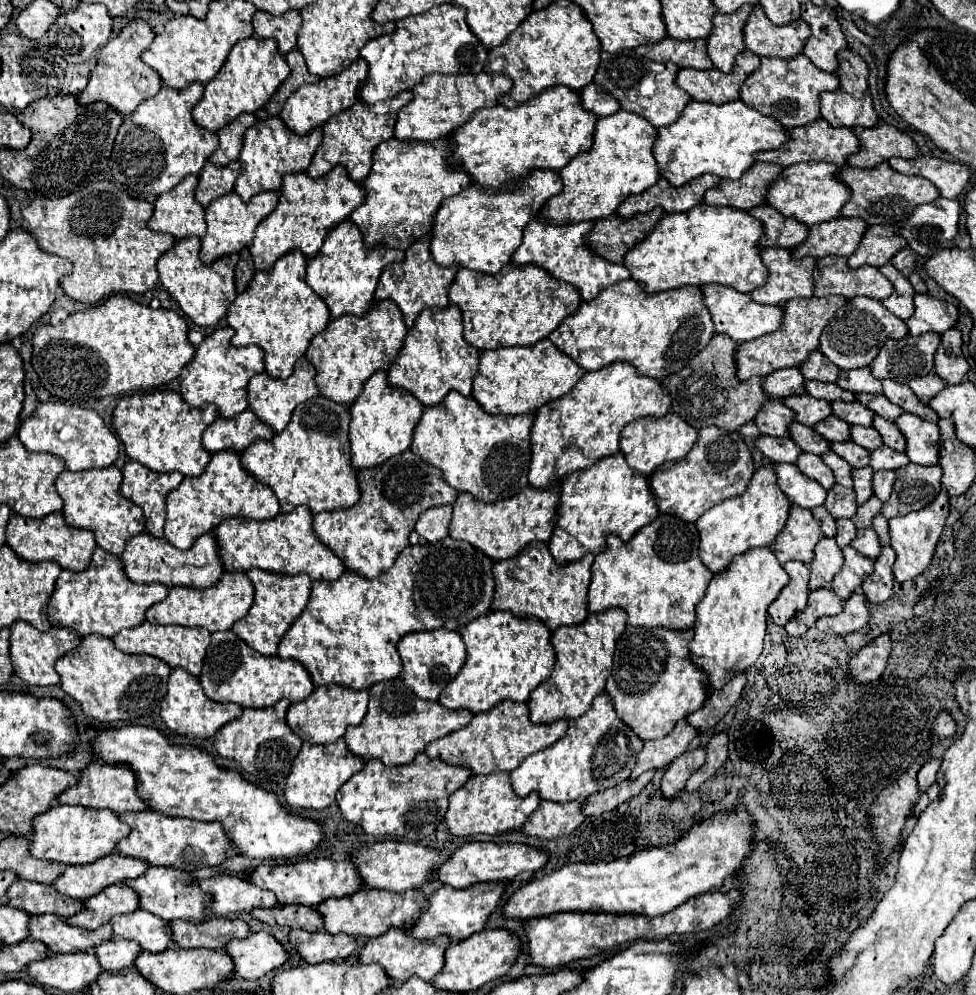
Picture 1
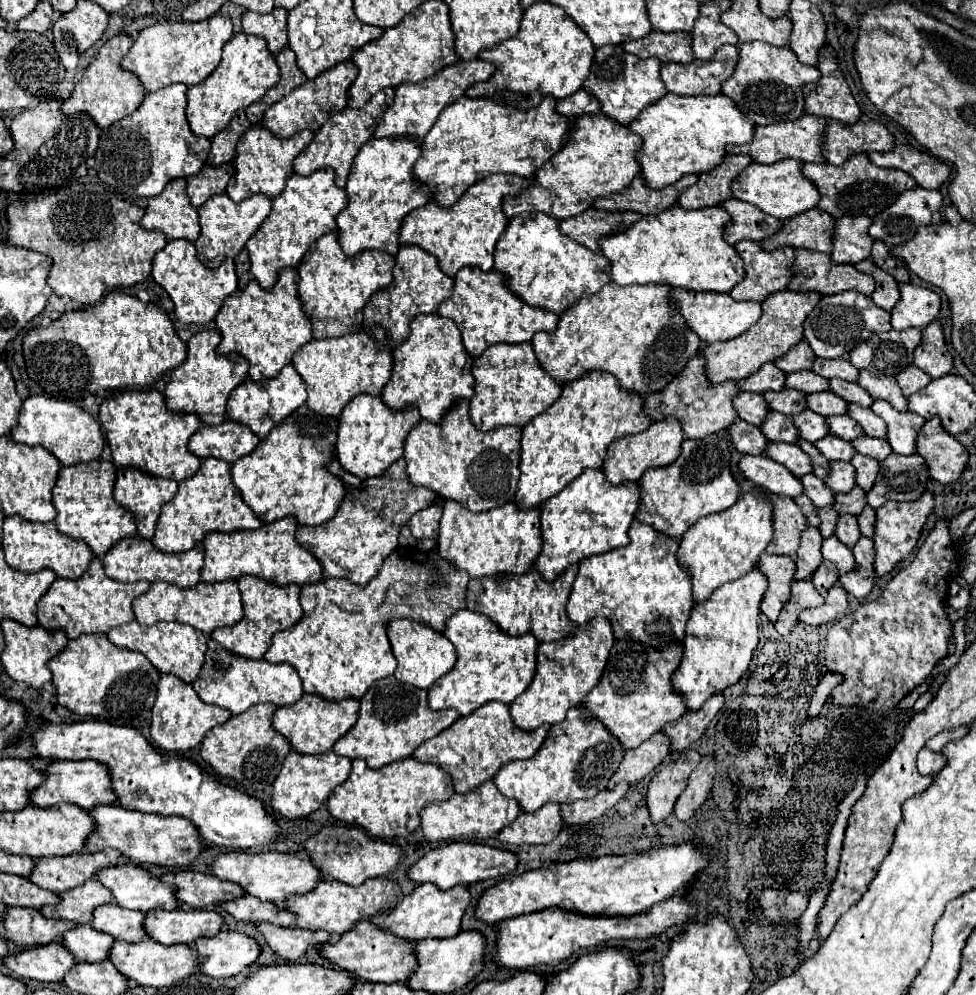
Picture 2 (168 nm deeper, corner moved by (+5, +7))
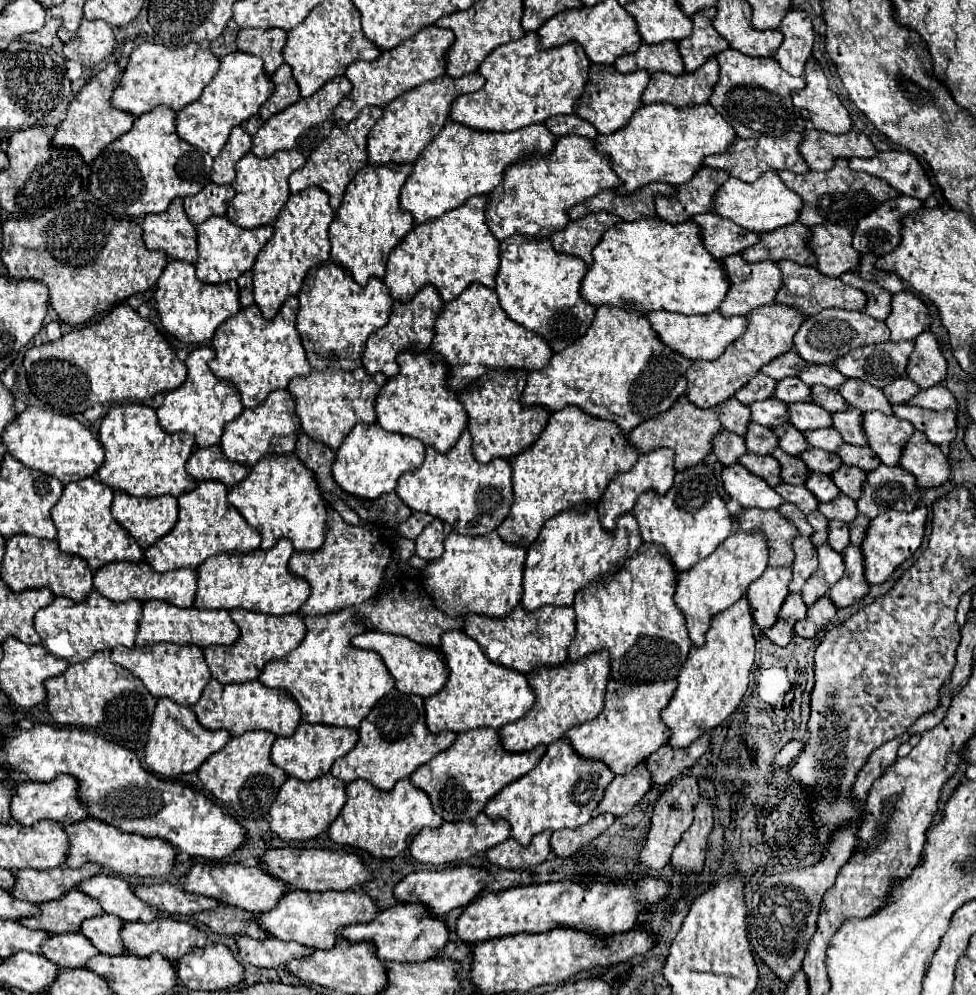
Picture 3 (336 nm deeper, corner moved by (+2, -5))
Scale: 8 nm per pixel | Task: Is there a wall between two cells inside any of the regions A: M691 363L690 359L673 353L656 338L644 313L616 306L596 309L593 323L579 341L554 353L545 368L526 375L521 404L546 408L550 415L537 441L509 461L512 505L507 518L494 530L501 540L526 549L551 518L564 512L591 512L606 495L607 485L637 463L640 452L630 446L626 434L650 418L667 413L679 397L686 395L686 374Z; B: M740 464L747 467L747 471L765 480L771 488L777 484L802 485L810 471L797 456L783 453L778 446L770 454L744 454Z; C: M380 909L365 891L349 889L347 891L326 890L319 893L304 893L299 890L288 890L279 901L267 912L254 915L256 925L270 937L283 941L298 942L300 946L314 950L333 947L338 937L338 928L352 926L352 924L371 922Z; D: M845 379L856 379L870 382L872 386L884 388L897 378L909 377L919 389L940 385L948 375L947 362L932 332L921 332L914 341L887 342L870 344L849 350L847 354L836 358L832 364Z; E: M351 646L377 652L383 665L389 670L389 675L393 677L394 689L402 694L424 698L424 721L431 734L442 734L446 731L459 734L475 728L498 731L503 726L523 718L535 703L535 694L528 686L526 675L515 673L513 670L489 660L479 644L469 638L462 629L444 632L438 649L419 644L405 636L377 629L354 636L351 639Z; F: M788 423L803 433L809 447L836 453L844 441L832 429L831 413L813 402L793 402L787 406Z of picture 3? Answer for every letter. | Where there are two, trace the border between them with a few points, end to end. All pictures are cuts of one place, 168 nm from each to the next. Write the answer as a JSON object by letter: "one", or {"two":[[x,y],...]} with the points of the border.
{"A":{"two":[[550,413],[565,405],[574,405],[593,417],[612,421],[625,435]]},"B":{"two":[[769,455],[779,465],[778,476],[782,482]]},"C":"one","D":{"two":[[913,341],[913,348],[908,356],[905,367],[906,376]]},"E":{"two":[[438,649],[447,670],[446,682],[437,691],[424,698]]},"F":{"two":[[831,427],[807,429],[803,433]]}}

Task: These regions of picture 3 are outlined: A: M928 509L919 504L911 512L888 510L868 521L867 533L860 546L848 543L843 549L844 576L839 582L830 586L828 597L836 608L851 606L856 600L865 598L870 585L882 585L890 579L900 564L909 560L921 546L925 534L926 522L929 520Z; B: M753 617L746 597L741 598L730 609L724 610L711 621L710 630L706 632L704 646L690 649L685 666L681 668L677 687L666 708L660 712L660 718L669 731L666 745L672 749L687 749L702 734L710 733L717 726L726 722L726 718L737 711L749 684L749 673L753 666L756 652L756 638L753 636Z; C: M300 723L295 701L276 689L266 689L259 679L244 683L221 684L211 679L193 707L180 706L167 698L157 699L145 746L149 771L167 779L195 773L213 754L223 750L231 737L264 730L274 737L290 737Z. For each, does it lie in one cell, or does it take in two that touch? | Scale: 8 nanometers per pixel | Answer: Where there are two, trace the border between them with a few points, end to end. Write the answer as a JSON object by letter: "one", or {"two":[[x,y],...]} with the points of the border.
{"A":{"two":[[859,547],[863,576],[870,584]]},"B":"one","C":{"two":[[192,707],[195,719],[204,728],[209,731],[223,729],[232,736]]}}

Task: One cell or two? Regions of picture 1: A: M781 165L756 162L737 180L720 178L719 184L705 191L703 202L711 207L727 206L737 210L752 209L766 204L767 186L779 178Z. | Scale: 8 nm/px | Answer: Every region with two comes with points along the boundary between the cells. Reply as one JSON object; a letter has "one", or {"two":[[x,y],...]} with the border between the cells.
{"A":"one"}

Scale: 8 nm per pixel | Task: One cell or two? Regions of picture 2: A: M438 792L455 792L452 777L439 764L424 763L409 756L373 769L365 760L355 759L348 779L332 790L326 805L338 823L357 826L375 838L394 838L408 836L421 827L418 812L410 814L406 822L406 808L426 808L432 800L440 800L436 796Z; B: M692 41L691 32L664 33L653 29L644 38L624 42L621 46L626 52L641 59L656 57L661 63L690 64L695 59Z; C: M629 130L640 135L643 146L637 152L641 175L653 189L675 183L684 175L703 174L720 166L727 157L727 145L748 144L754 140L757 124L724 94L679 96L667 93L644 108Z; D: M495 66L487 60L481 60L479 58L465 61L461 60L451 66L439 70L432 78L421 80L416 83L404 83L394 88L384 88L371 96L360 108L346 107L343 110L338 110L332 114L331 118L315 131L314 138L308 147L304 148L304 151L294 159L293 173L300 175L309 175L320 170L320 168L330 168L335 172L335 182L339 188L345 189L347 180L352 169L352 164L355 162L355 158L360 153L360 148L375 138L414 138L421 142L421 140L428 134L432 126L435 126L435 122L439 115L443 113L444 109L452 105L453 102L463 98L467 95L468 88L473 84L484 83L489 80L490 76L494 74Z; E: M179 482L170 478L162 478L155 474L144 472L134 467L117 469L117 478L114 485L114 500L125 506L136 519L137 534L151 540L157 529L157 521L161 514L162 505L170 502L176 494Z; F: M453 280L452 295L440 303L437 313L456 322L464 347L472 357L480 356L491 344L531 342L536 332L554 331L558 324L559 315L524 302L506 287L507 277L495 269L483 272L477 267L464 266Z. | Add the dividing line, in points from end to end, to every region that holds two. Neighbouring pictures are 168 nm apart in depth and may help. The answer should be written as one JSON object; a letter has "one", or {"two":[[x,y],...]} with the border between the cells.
{"A":"one","B":"one","C":"one","D":{"two":[[396,89],[395,97],[379,120],[372,134],[373,136]]},"E":"one","F":"one"}

